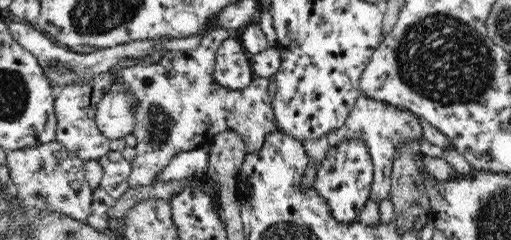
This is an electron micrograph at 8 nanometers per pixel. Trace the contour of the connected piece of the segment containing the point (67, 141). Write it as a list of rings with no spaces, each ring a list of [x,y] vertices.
[[[163,47],[154,48],[151,52],[147,52],[147,56],[143,60],[136,60],[136,58],[121,58],[113,68],[99,74],[98,77],[92,78],[90,81],[77,81],[72,83],[65,83],[61,85],[61,92],[55,97],[55,114],[57,119],[56,140],[65,148],[77,153],[79,158],[83,160],[93,160],[107,154],[111,147],[111,140],[105,137],[105,134],[99,130],[97,121],[95,121],[96,108],[98,102],[102,99],[102,95],[114,83],[113,78],[119,72],[127,68],[134,68],[138,65],[157,65],[165,61],[168,50]]]

